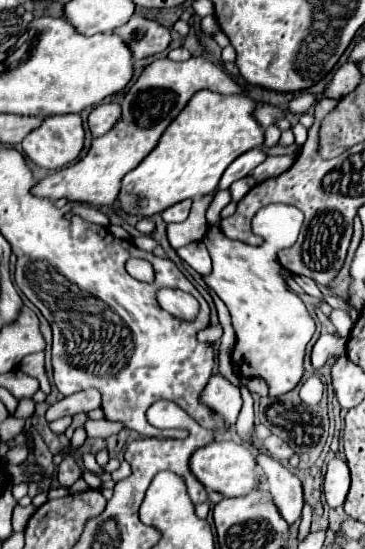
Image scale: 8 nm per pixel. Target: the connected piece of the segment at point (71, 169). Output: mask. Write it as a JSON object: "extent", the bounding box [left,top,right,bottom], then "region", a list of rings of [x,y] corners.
{"extent":[33,57,245,207],"region":[[[167,57],[153,61],[151,65],[145,67],[143,75],[133,83],[133,87],[125,95],[121,121],[107,135],[97,137],[89,153],[81,161],[39,181],[33,189],[35,195],[51,197],[53,201],[65,197],[69,201],[89,203],[95,207],[113,205],[119,197],[123,177],[129,171],[133,171],[155,149],[163,131],[183,111],[189,99],[201,89],[231,95],[245,93],[245,87],[241,87],[237,81],[233,81],[231,75],[227,75],[219,65],[205,57],[191,57],[189,61],[183,63],[175,63]]]}

